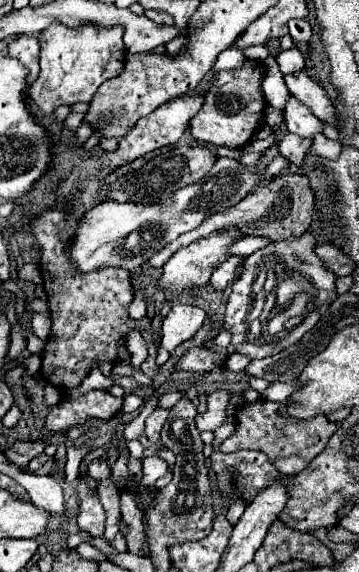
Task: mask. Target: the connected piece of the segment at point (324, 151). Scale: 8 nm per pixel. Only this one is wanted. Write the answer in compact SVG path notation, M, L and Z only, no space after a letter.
M318 133L318 137L314 137L314 143L310 147L312 153L328 159L336 159L340 155L340 149L342 149L342 143L328 139L324 133Z

